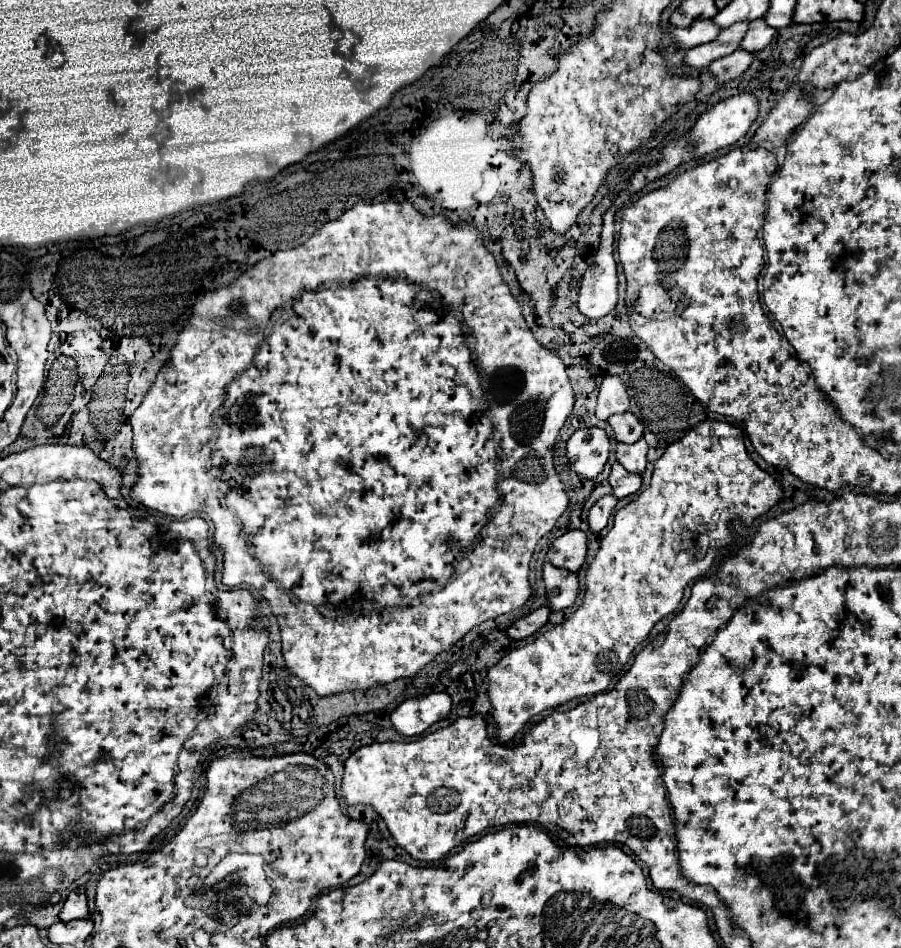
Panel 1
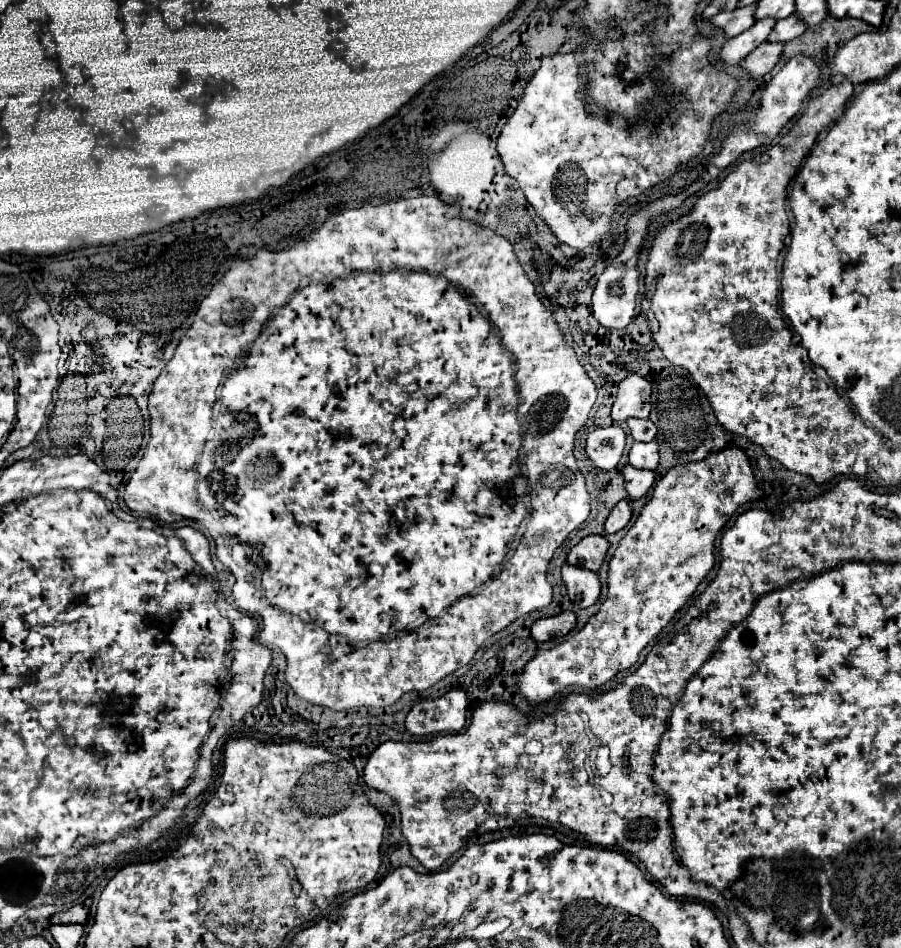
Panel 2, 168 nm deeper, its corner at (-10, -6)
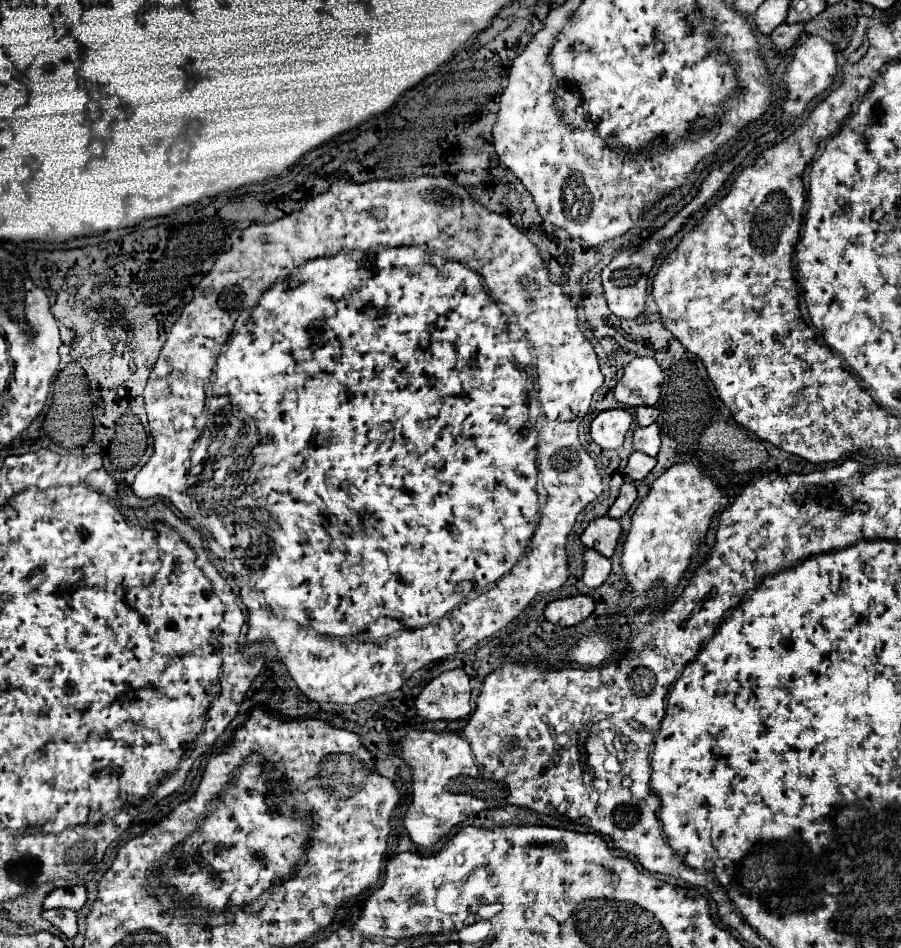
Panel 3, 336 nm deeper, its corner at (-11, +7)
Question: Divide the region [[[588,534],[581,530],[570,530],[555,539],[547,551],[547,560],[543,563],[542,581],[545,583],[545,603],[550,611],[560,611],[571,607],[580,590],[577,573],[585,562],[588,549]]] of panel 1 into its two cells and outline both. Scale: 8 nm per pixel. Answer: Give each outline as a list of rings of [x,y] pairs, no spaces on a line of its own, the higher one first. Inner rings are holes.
[[[570,530],[555,539],[547,551],[547,560],[555,567],[578,573],[585,562],[588,549],[588,534],[581,530]]]
[[[546,560],[543,563],[542,581],[545,583],[545,603],[550,611],[560,611],[571,607],[577,599],[580,590],[576,573],[555,567],[554,563]]]

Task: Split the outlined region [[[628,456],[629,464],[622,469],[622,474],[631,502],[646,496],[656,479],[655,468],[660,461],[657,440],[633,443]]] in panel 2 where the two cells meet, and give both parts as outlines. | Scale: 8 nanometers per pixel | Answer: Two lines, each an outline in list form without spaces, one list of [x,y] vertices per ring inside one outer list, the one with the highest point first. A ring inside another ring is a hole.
[[[653,438],[648,443],[633,443],[628,456],[628,465],[631,465],[631,467],[655,471],[660,461],[657,440]]]
[[[625,465],[622,474],[630,502],[646,496],[656,479],[655,471],[636,469],[631,465]]]

